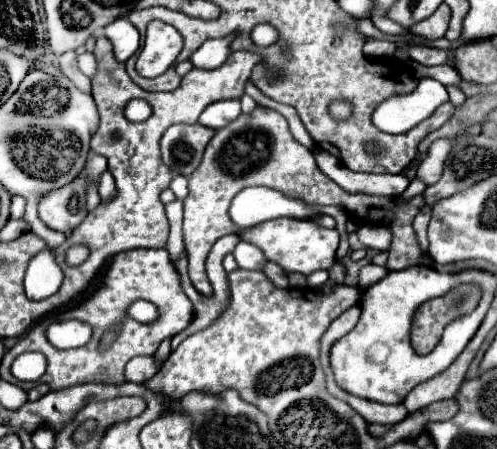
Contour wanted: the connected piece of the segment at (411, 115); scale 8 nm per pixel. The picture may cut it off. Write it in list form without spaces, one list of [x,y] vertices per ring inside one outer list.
[[[420,78],[412,94],[384,100],[372,118],[382,132],[402,134],[426,120],[444,102],[448,102],[446,88],[432,78]]]

